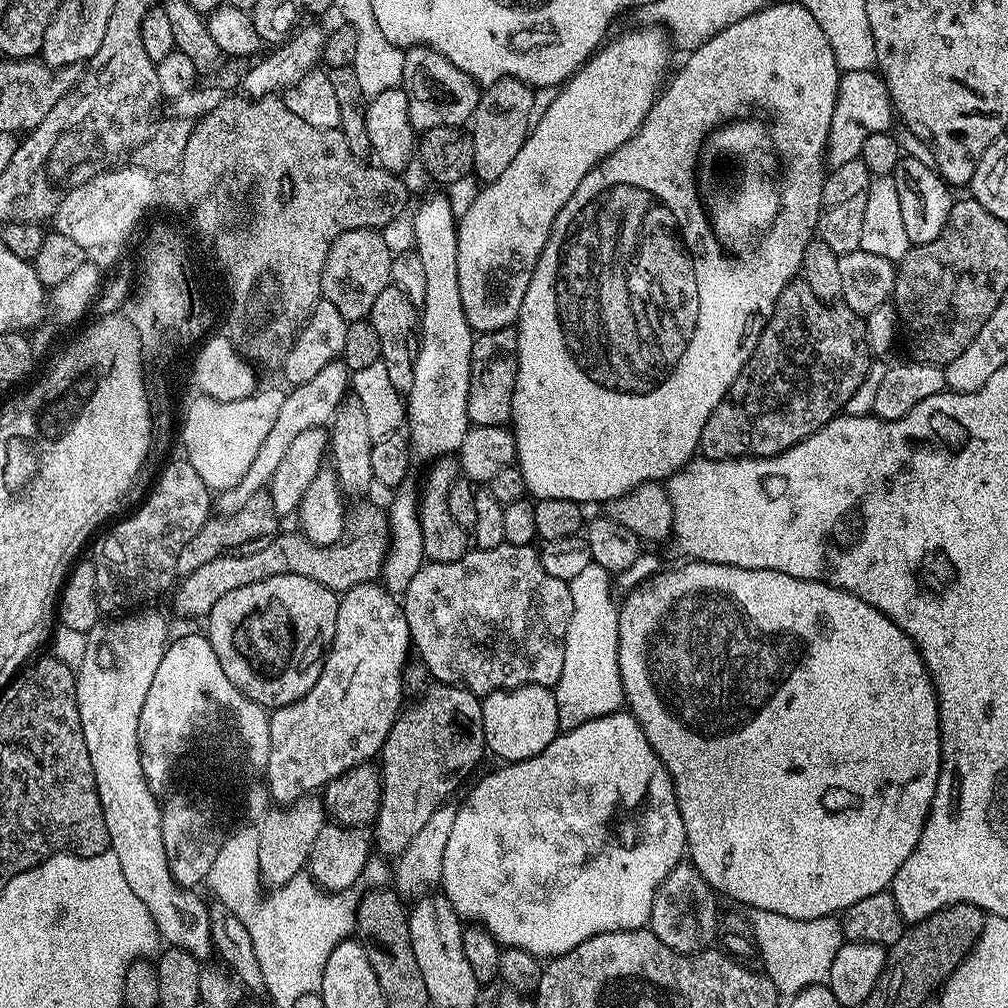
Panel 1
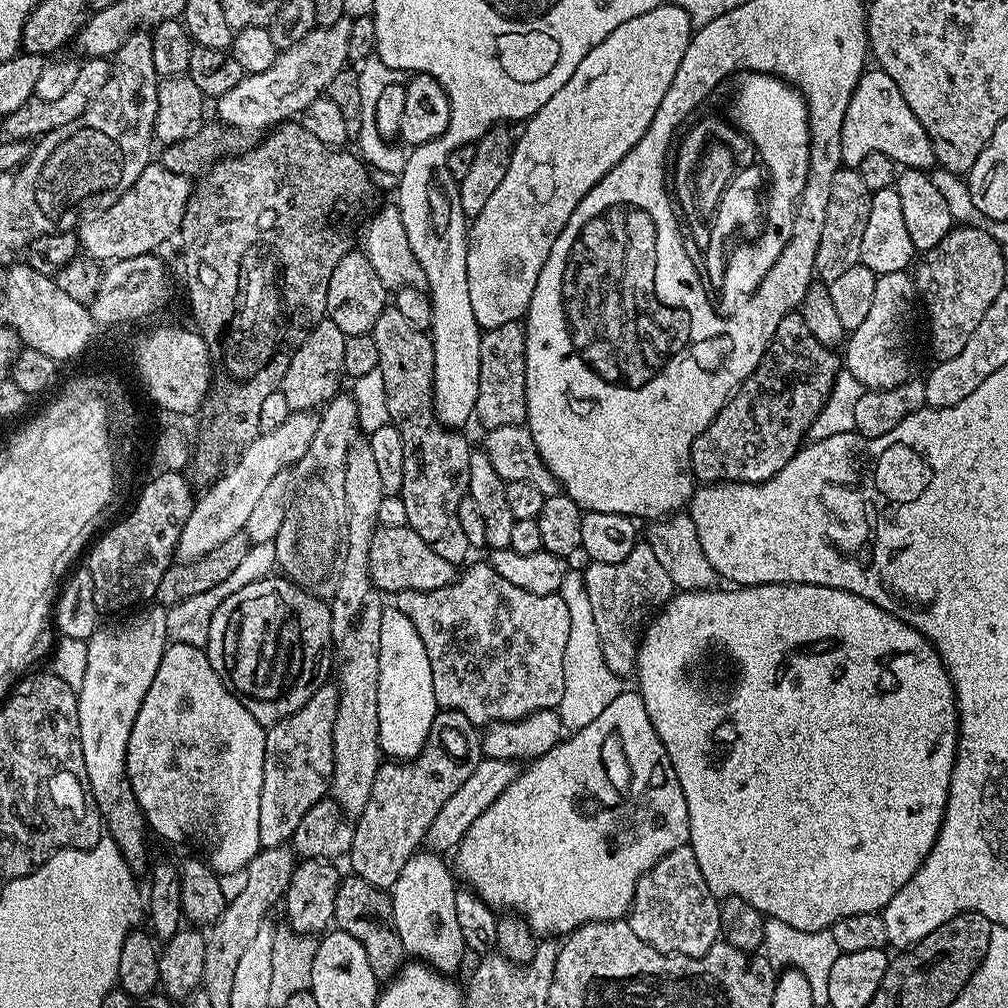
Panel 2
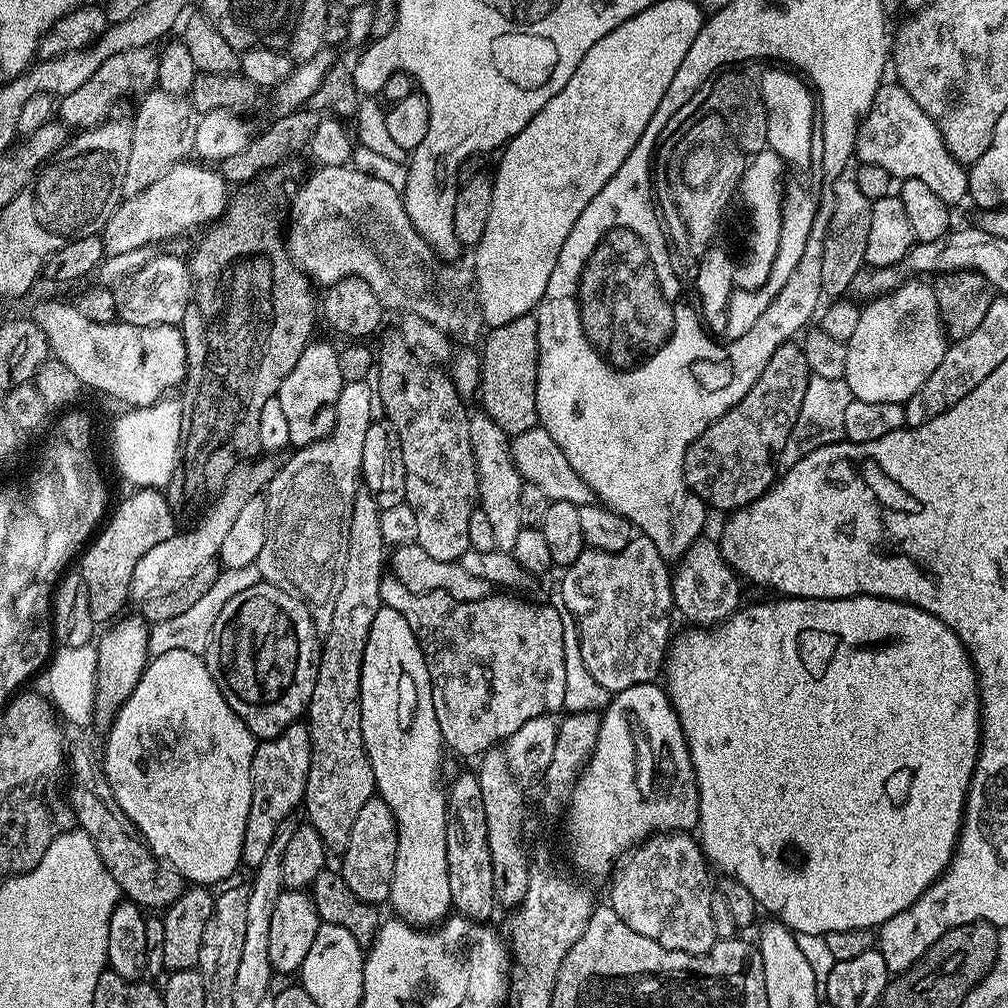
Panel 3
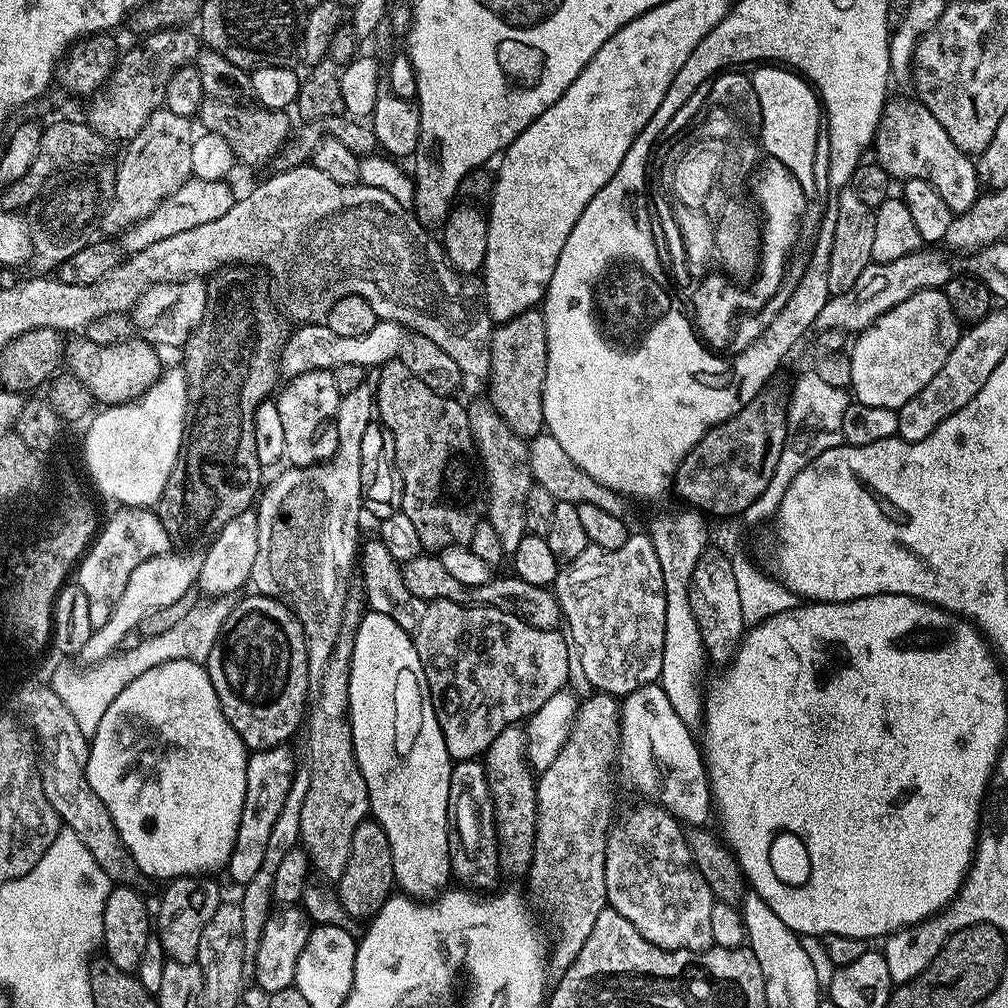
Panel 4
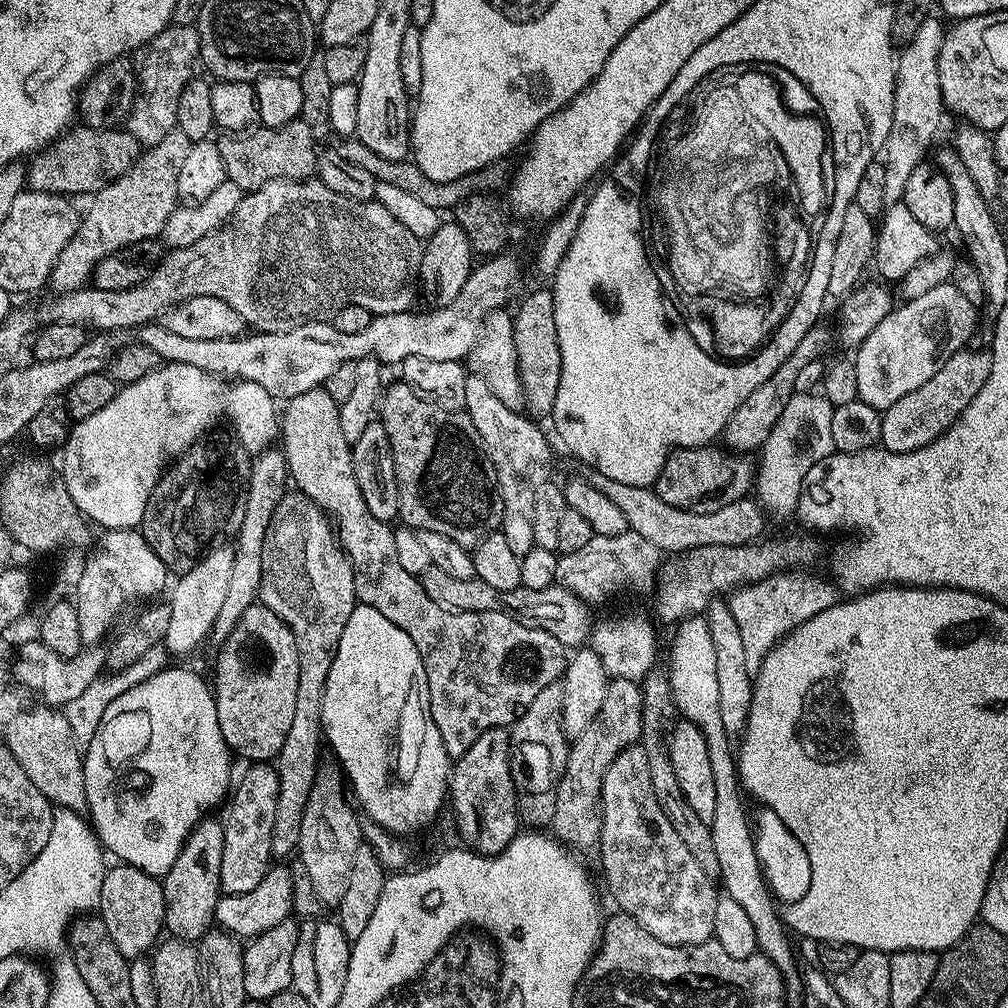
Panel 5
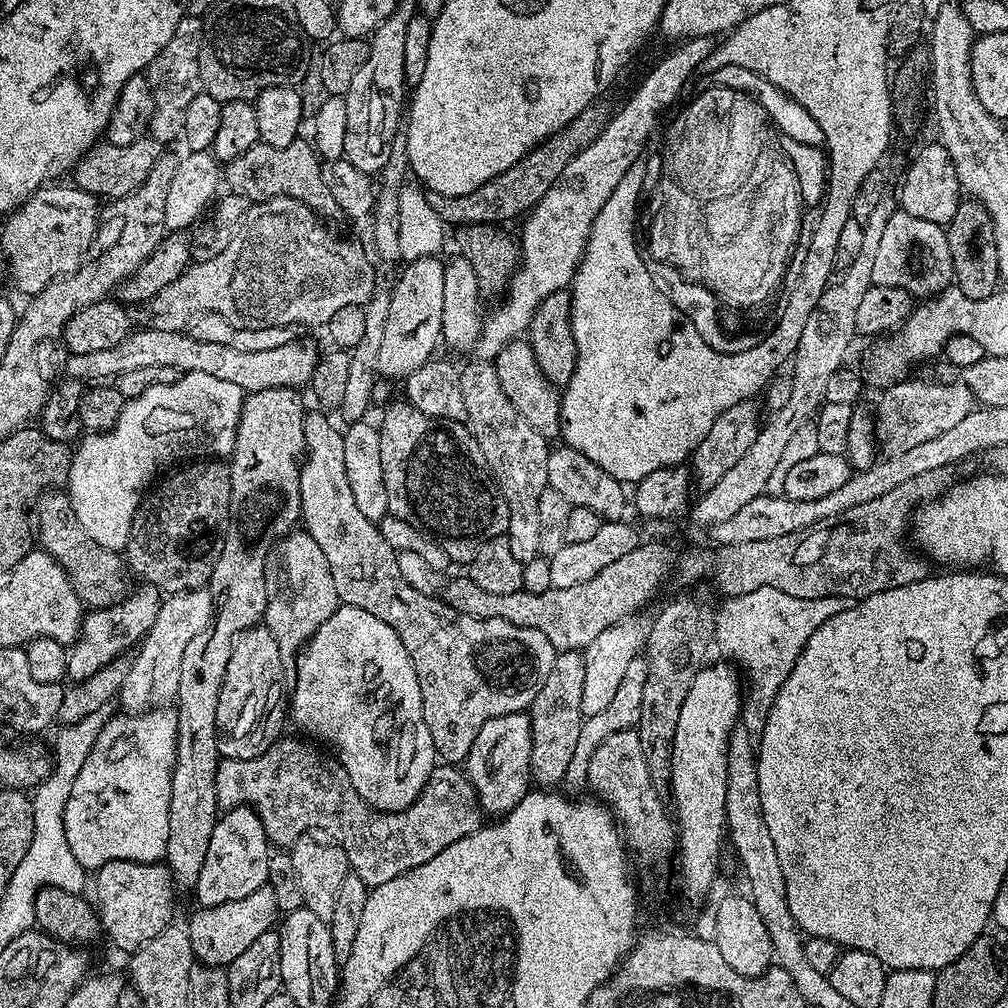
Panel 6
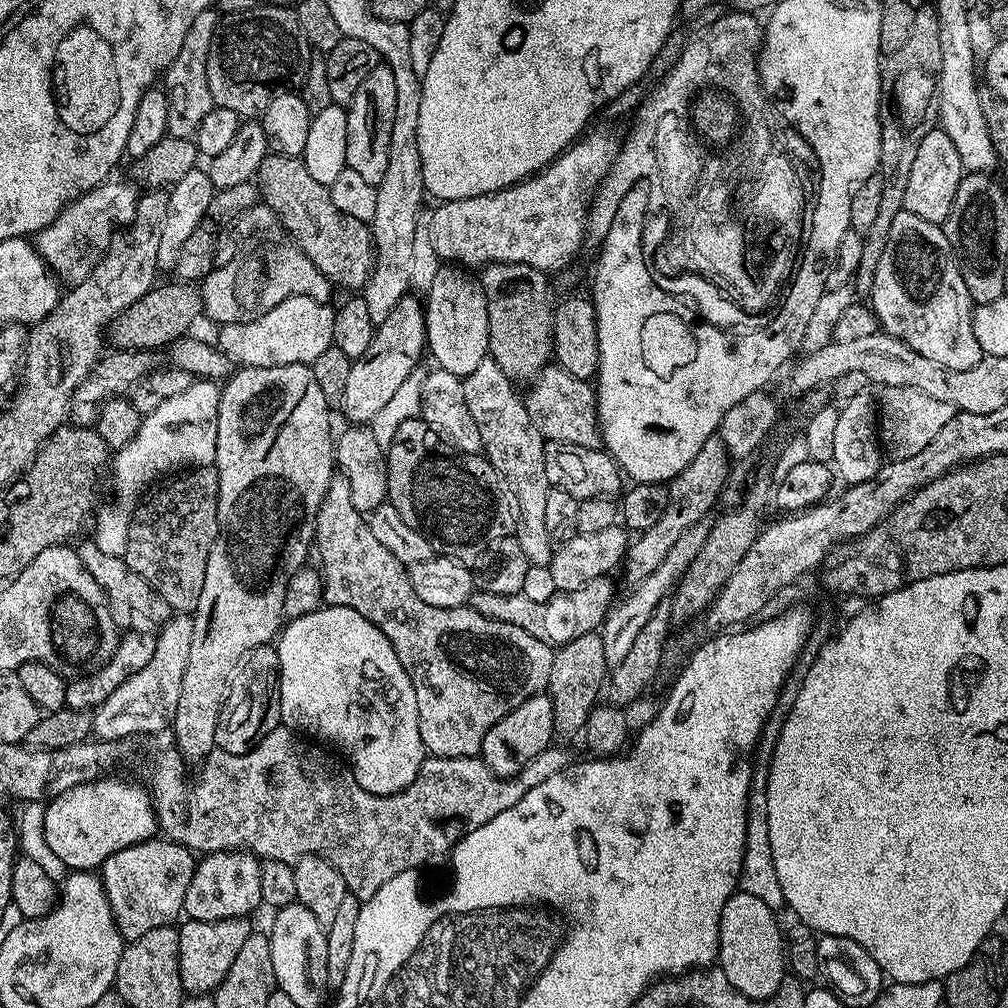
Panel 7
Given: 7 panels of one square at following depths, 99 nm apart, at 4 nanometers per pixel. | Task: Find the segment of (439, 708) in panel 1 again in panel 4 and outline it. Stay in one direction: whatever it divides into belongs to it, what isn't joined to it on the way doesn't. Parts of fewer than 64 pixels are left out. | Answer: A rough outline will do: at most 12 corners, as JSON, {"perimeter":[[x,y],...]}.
{"perimeter":[[364,819],[338,882],[346,914],[371,921],[393,895],[390,842]]}

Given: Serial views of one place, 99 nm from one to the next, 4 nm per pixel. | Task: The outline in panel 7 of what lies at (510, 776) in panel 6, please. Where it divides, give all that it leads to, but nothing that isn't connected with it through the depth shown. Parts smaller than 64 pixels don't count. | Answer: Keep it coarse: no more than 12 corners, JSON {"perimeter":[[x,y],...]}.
{"perimeter":[[531,696],[494,722],[480,759],[516,776],[553,743],[554,706]]}

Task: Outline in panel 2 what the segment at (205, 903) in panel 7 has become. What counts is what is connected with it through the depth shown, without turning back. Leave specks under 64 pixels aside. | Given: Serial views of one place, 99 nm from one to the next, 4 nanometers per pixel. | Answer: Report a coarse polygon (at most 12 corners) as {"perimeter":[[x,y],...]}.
{"perimeter":[[335,687],[265,731],[261,848],[292,839],[332,778]]}

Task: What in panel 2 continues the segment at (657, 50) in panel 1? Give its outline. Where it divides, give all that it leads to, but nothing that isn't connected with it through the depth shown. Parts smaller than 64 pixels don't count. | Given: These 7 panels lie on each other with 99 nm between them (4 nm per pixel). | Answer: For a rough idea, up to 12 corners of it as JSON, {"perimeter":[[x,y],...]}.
{"perimeter":[[694,25],[606,34],[468,230],[480,329],[527,317],[578,202],[646,134]]}

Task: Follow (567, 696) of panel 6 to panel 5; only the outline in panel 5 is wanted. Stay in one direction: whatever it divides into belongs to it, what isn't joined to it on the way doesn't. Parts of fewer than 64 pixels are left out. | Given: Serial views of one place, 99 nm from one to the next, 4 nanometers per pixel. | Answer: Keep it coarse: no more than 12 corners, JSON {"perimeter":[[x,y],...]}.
{"perimeter":[[563,683],[538,690],[508,733],[521,821],[552,823],[570,747]]}

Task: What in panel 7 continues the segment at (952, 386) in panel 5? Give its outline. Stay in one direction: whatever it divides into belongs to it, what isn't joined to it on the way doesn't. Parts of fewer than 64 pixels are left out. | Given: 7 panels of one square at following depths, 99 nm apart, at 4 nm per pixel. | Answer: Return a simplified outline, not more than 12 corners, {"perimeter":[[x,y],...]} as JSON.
{"perimeter":[[910,386],[880,388],[878,439],[888,460],[926,450],[950,402]]}

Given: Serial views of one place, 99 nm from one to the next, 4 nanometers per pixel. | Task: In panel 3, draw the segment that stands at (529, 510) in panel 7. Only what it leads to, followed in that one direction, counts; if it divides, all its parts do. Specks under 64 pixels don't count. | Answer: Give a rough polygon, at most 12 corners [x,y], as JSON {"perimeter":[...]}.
{"perimeter":[[469,415],[478,506],[494,542],[511,552],[520,529],[522,486],[502,426]]}

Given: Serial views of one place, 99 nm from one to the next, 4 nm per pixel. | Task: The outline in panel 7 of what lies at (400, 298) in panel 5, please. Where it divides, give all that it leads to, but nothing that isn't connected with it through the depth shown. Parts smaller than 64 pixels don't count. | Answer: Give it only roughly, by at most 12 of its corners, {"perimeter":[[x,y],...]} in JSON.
{"perimeter":[[295,243],[213,267],[202,312],[216,326],[260,320],[286,298],[334,286]]}

